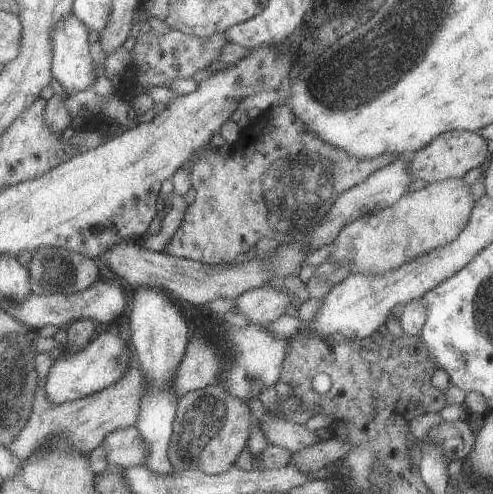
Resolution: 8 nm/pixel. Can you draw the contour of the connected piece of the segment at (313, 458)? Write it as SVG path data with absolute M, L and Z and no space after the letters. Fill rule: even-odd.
M333 437L290 454L289 465L295 465L298 471L308 473L340 461L340 458L343 458L349 449L348 442Z

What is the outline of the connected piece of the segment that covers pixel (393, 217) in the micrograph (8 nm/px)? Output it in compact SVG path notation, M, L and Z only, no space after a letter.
M450 178L428 183L420 190L403 193L393 205L378 208L374 212L361 214L358 219L347 223L333 239L334 251L326 259L329 261L349 262L352 264L350 273L383 274L396 269L408 260L420 254L428 253L440 246L447 245L463 230L467 224L474 205L467 183L462 179Z

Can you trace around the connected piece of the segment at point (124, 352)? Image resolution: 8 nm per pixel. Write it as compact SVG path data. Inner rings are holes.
M113 328L99 334L81 350L65 353L49 367L44 382L44 393L54 405L75 400L77 397L93 394L106 386L116 383L125 373L132 361L132 353L124 341L115 334Z

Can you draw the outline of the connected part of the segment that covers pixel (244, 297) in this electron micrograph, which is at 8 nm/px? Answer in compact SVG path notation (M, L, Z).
M265 283L263 286L237 295L233 301L232 311L245 314L252 324L264 325L283 315L285 308L291 304L293 294Z

